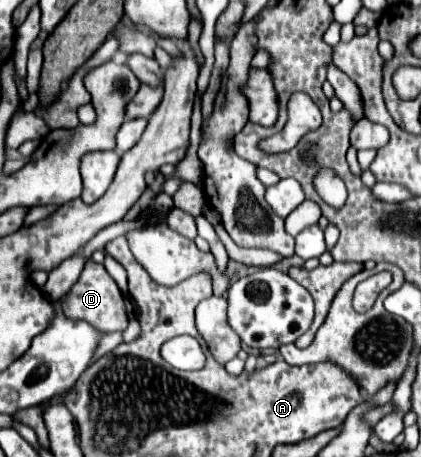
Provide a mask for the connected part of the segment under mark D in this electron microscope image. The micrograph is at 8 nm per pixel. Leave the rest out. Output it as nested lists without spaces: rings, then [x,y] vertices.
[[[91,258],[85,260],[79,280],[75,282],[75,286],[71,286],[71,290],[59,302],[61,302],[63,314],[69,320],[85,320],[101,334],[125,330],[127,326],[127,313],[122,292],[117,288],[115,280],[107,274],[107,270],[101,264],[95,264]]]

